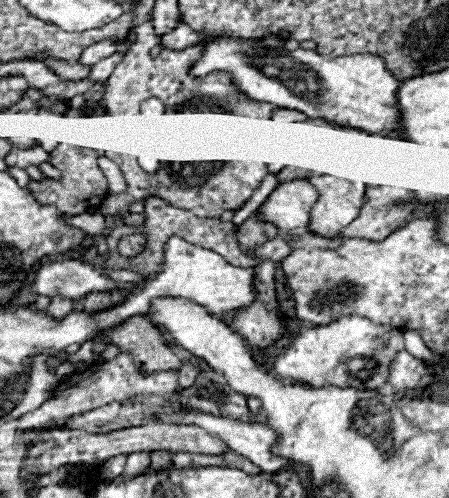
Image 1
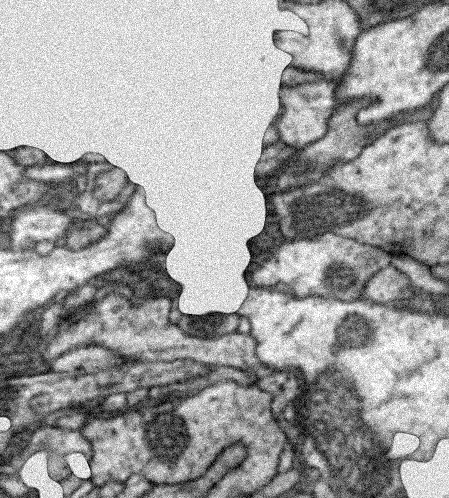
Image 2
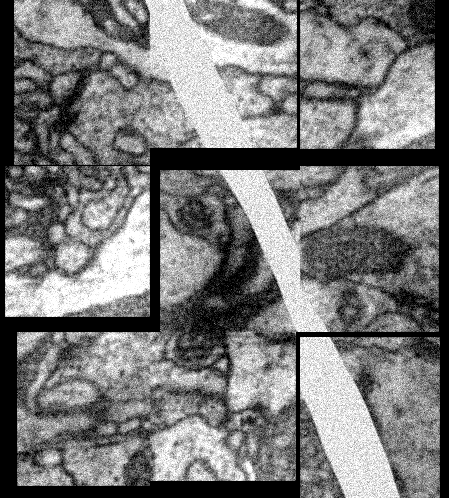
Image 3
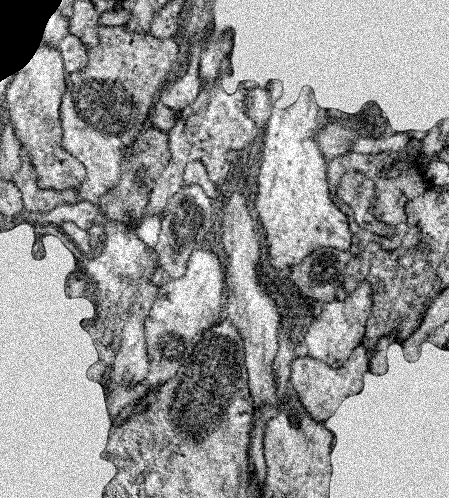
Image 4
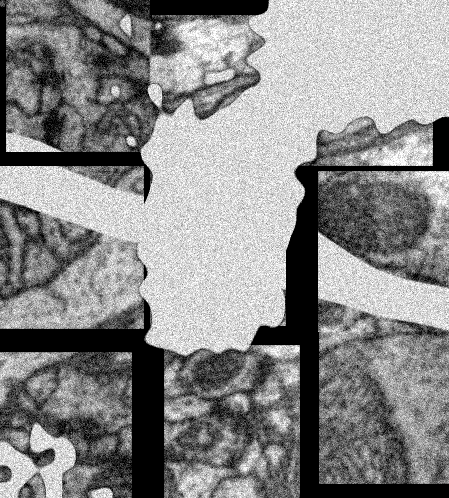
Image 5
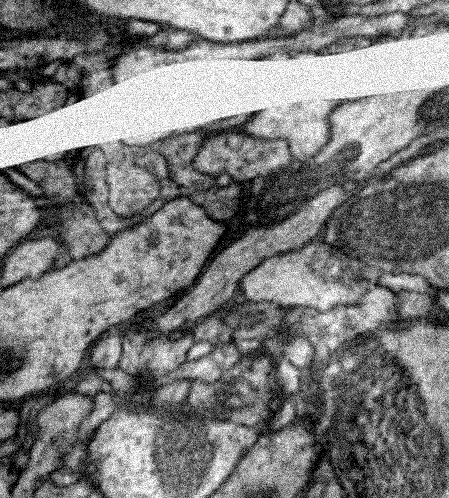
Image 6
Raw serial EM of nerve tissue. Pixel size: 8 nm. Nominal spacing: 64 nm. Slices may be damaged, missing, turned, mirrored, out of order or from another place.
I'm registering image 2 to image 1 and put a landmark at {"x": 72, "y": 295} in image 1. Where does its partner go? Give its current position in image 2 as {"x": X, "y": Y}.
{"x": 56, "y": 240}

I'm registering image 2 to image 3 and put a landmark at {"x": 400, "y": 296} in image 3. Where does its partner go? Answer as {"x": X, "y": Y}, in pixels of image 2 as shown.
{"x": 387, "y": 251}

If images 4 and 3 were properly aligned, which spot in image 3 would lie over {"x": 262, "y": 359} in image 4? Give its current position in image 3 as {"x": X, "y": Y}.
{"x": 314, "y": 213}

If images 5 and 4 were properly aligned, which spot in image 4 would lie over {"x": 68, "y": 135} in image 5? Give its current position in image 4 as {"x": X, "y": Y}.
{"x": 402, "y": 174}

